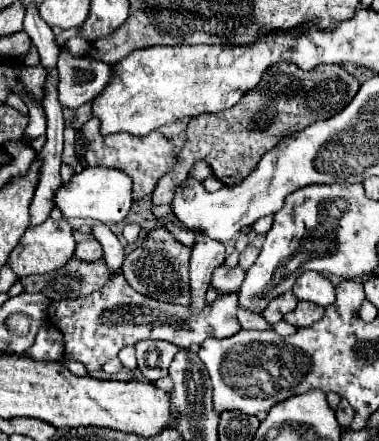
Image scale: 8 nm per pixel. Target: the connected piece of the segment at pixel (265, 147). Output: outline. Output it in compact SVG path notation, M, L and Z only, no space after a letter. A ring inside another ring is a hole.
M279 62L267 70L267 82L249 90L233 110L221 114L199 114L187 126L187 142L179 152L179 162L161 178L153 192L153 206L169 204L175 191L185 182L191 166L197 160L209 162L217 180L225 186L235 186L257 166L261 156L269 152L287 134L299 132L313 122L329 120L339 114L357 94L359 82L341 66L321 64L313 70L299 70L295 64Z

